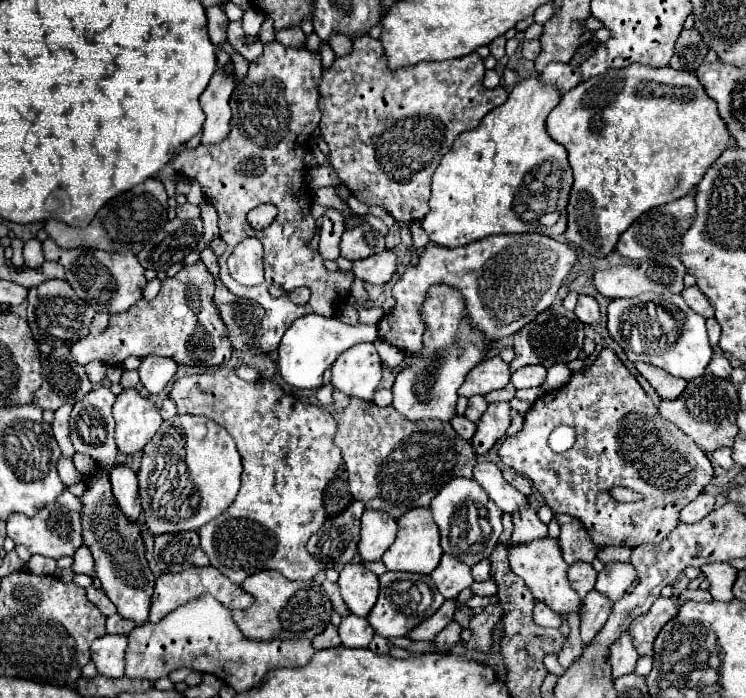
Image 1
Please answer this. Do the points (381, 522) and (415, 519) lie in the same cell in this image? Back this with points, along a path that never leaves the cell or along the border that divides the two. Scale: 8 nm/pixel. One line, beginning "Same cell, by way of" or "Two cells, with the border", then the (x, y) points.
Two cells, with the border (381, 560), (382, 556), (384, 555), (384, 552), (392, 545), (392, 542), (394, 542), (395, 540), (398, 531), (397, 521)

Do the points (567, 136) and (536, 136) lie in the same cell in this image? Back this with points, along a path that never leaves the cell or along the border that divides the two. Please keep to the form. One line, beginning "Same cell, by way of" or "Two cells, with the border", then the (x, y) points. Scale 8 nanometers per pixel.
Two cells, with the border (561, 95), (560, 103), (548, 114), (545, 125), (548, 136), (566, 148), (568, 162), (572, 169), (573, 184), (567, 205), (567, 216)

